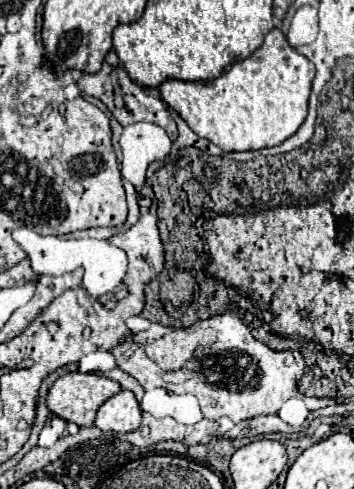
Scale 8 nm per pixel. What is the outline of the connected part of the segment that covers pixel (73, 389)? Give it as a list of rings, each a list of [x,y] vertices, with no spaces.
[[[69,372],[65,376],[59,376],[53,386],[49,388],[49,394],[47,394],[47,406],[49,410],[67,420],[67,422],[73,422],[77,426],[91,426],[93,420],[95,420],[95,414],[99,410],[99,406],[111,398],[113,394],[117,394],[121,390],[121,386],[107,378],[107,376],[99,376],[99,374],[83,374],[83,372]]]

